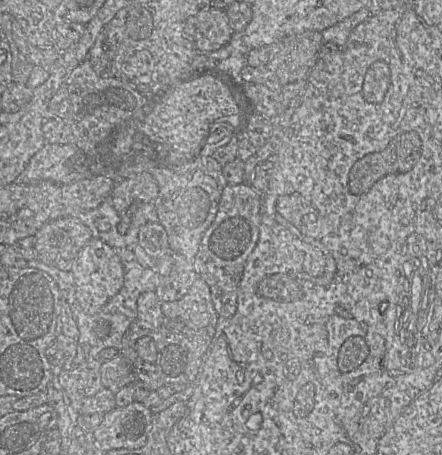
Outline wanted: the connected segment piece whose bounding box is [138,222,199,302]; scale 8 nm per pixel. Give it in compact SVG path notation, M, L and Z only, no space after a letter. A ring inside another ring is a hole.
M159 222L141 226L138 239L156 262L159 283L155 293L158 299L161 302L181 299L199 277L193 261L171 249L167 232Z

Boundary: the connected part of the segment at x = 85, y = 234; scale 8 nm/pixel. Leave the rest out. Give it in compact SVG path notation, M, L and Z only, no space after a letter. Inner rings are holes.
M77 217L44 224L34 235L37 259L63 271L71 271L82 248L93 239L91 230Z

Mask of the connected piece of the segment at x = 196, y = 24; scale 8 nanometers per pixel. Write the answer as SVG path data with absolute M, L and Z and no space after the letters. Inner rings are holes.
M210 7L200 9L185 22L185 34L193 42L199 53L217 51L227 45L232 37L226 10Z

